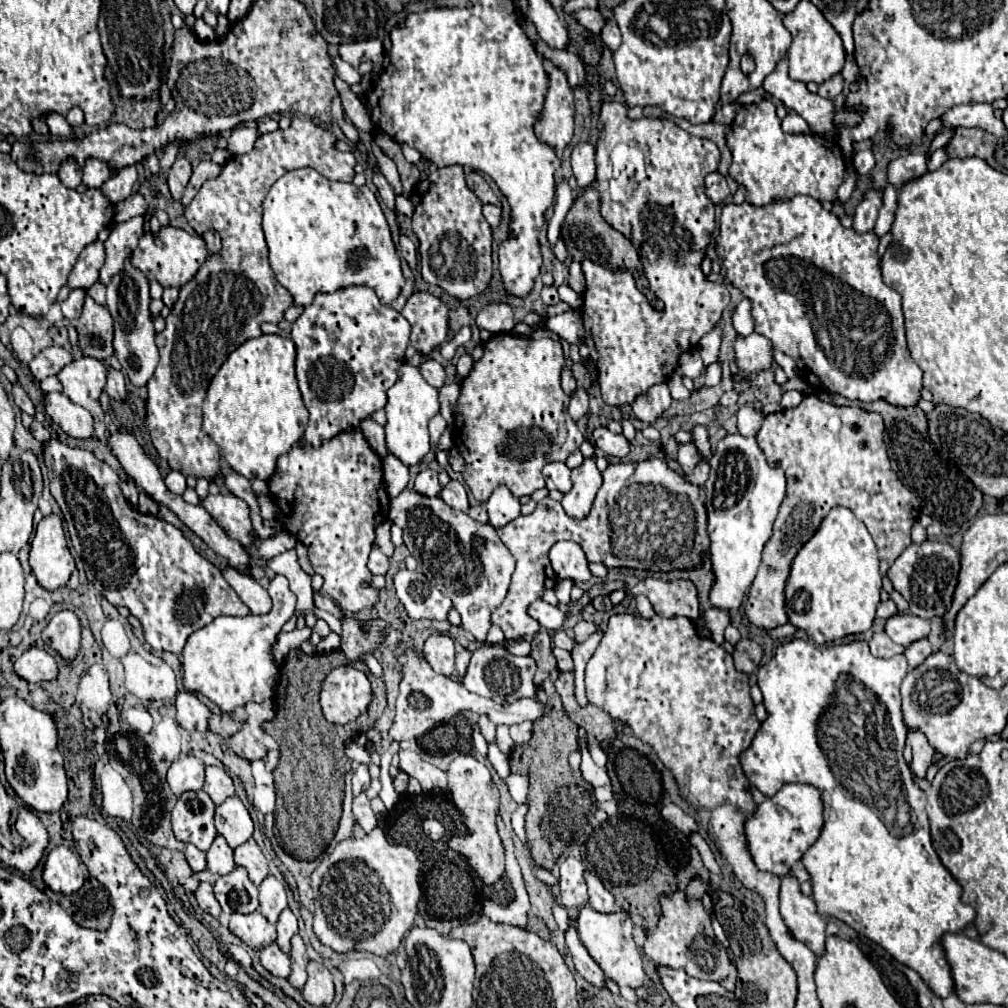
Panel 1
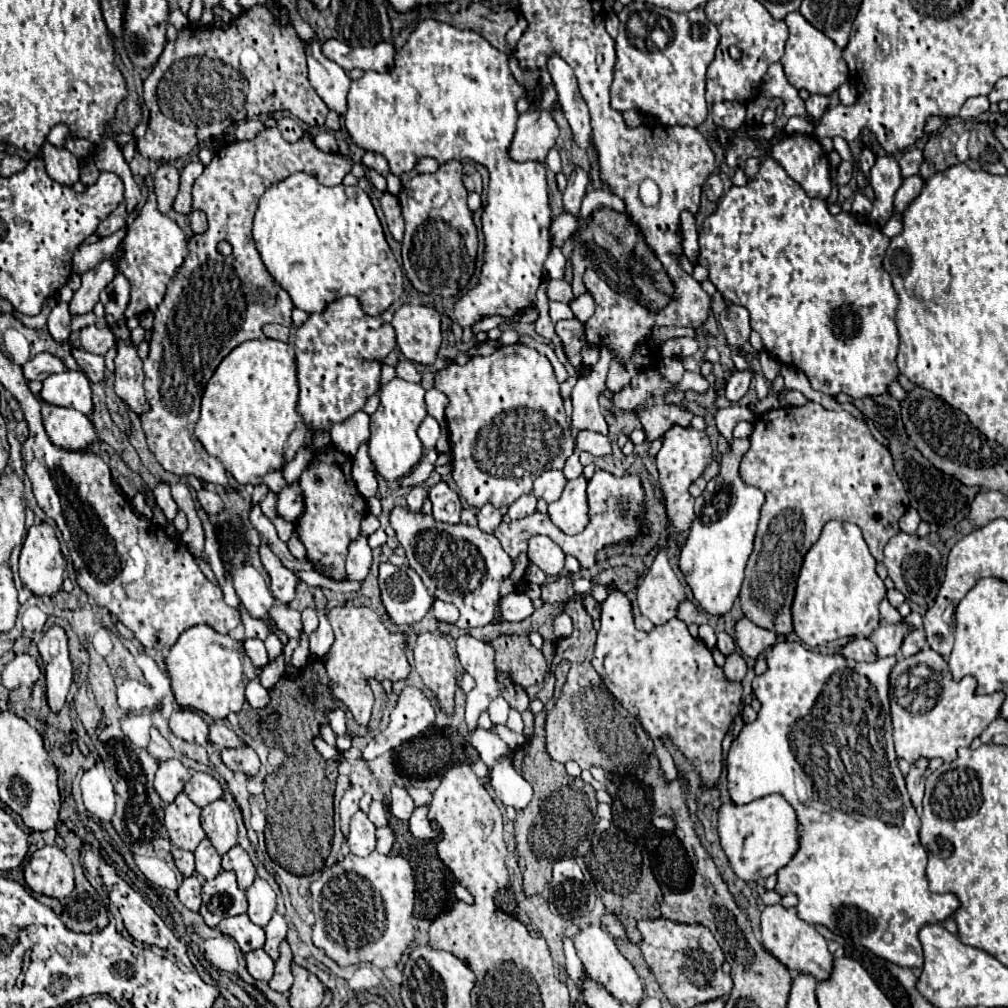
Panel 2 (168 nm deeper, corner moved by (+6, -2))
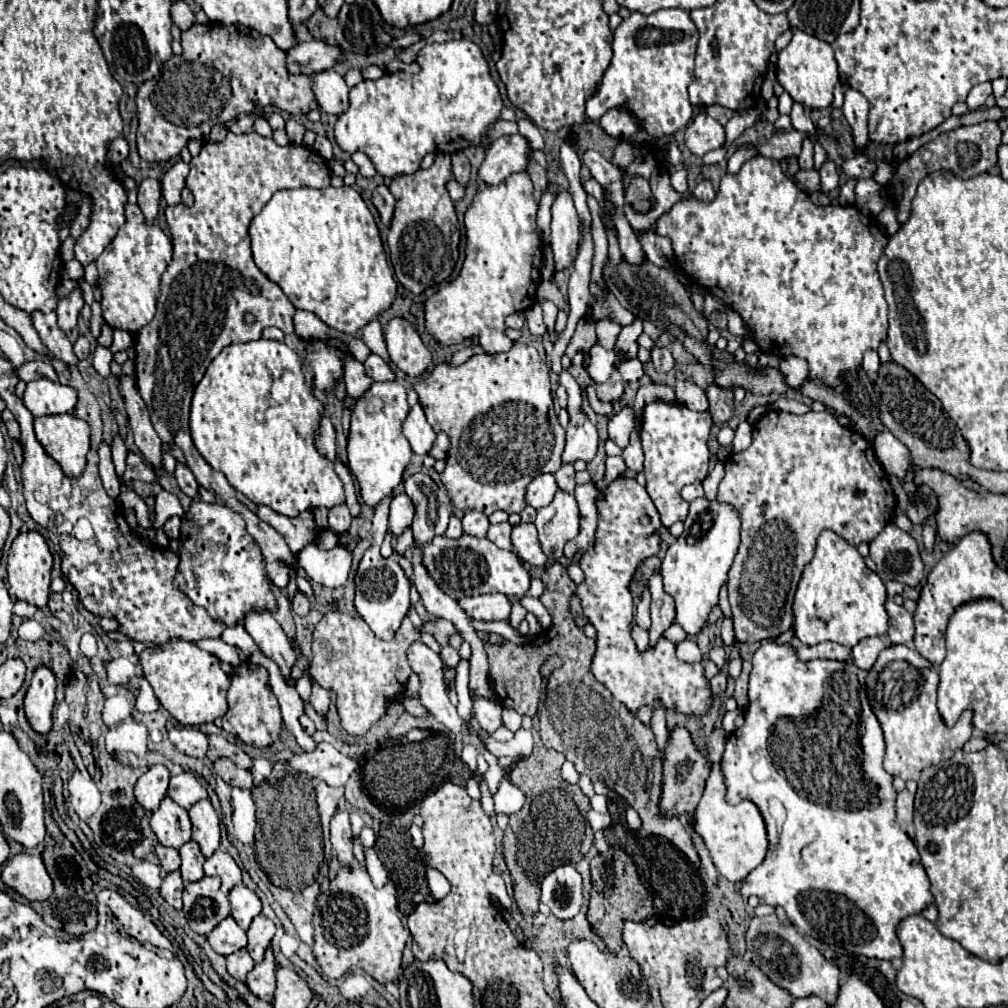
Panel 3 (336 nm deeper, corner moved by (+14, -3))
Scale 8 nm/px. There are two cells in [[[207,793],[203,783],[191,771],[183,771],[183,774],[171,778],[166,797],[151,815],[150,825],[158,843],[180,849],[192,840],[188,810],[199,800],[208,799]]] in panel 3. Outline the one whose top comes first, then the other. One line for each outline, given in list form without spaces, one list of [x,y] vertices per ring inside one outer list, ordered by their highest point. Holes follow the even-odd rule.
[[[183,771],[179,776],[171,778],[166,796],[185,808],[187,811],[199,800],[208,799],[207,790],[193,772]]]
[[[166,796],[157,811],[152,812],[151,828],[158,843],[169,848],[180,849],[192,840],[192,824],[188,811]]]

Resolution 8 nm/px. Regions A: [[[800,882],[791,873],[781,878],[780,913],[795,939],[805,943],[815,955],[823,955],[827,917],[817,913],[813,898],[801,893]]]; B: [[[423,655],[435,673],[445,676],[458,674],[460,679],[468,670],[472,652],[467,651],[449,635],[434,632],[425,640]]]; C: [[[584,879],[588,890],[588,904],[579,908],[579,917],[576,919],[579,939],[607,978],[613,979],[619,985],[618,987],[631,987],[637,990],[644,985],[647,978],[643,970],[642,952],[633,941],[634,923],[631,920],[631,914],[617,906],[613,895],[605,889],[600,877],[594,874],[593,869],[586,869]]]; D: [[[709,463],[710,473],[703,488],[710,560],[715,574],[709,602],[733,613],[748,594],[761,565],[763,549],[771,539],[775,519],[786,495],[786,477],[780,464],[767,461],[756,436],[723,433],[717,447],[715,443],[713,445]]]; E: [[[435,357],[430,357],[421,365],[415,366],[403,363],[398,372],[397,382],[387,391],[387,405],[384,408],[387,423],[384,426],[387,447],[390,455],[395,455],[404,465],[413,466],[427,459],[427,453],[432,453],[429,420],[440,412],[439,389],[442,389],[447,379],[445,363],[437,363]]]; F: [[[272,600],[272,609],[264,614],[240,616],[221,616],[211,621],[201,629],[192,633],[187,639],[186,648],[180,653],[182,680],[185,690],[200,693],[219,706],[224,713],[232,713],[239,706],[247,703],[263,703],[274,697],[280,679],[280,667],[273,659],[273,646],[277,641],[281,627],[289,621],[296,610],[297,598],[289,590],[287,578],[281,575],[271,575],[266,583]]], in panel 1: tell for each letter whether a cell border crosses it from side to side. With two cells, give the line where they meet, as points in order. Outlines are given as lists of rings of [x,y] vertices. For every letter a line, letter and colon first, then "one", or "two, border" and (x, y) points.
A: one
B: two, border (455, 644), (454, 667), (456, 673)
C: two, border (588, 905), (600, 912), (620, 909)
D: one
E: two, border (418, 365), (418, 370), (422, 376), (438, 389)
F: one

